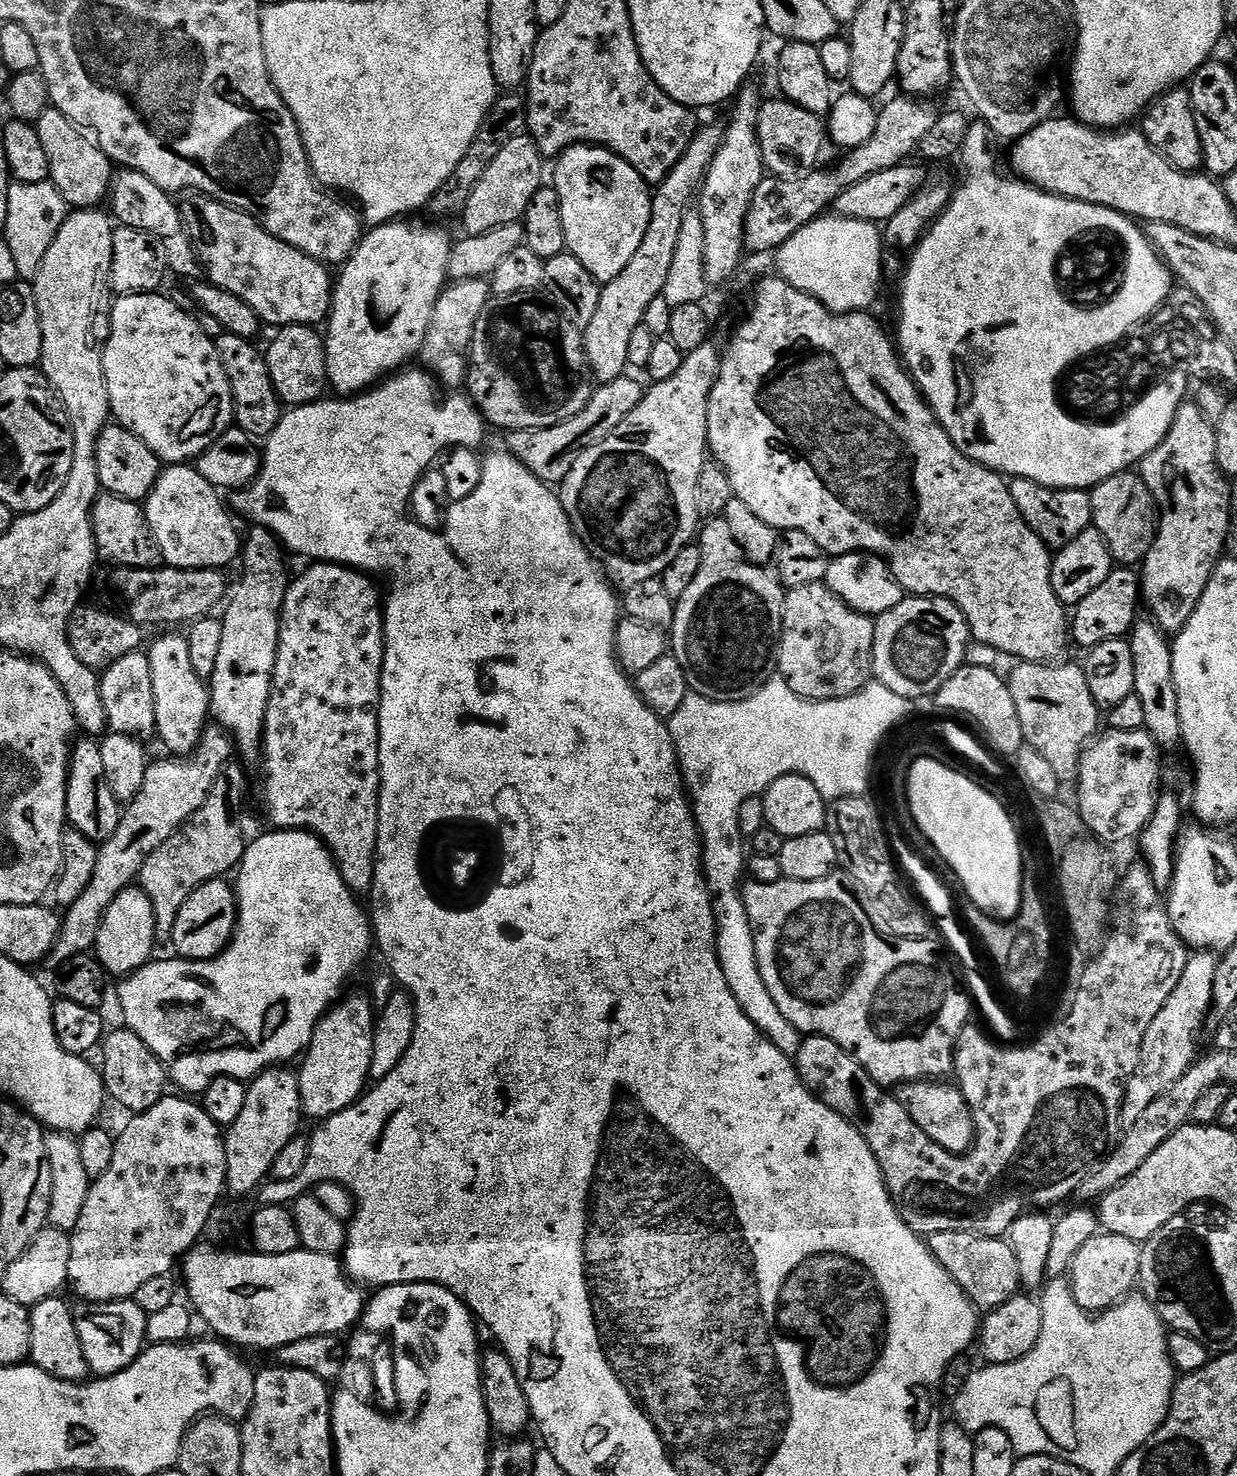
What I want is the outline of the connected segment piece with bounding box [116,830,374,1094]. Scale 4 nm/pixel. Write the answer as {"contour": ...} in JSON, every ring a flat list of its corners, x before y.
{"contour":[[268,830,265,836,260,836,256,841,249,843,244,849,238,871,235,873,234,891,236,893,236,930,232,933,232,941,220,955,212,960,185,960,183,958,171,958,172,960,160,960,149,962,137,972,123,977,119,981,120,989,116,996,120,999,120,1012,124,1015,123,1027,129,1032,138,1034,146,1046,156,1057,164,1063,168,1069,168,1078,173,1085,176,1084,181,1093,202,1094,210,1082,214,1082,223,1076,229,1076,232,1080,241,1082,251,1081,267,1068,287,1065,288,1060,303,1057,308,1051,310,1042,314,1038,314,1030,318,1022,323,1018,328,1009,333,1007,345,995,348,983,352,975,364,964,368,951,374,948,374,933,367,911,360,909,357,897,348,889,336,866,335,860,325,848,324,843,312,832,299,832,298,830]]}

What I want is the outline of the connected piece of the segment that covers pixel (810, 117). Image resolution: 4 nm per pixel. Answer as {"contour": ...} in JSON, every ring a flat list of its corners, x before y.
{"contour":[[765,99,758,114,756,133,765,169,774,176,803,176,821,163,820,151,826,145,825,121,788,99,777,99]]}

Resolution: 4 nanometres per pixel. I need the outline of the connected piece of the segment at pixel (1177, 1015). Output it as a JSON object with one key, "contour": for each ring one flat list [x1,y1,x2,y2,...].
{"contour":[[1207,950,1197,951,1189,955,1186,970,1182,970,1182,978,1178,978,1178,986,1174,986,1174,994,1166,998,1166,1006,1158,1010,1158,1018,1150,1022,1150,1030,1146,1030,1146,1038,1142,1038,1142,1054,1138,1058,1138,1070,1130,1078,1124,1091,1124,1101,1120,1107,1120,1127,1127,1130,1138,1122,1138,1117,1154,1102,1154,1098,1162,1098,1182,1074,1197,1059,1196,1032,1206,1028,1208,1014,1212,1009,1212,991,1214,990,1214,970,1217,957]]}

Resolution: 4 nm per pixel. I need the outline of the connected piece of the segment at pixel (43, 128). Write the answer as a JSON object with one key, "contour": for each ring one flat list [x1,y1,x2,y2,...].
{"contour":[[48,107,36,119,34,127,42,142,42,150,46,150,46,162,50,162,48,180,56,187,58,194,62,194,64,201,76,210,103,205,114,171,114,165,104,151,57,108]]}

